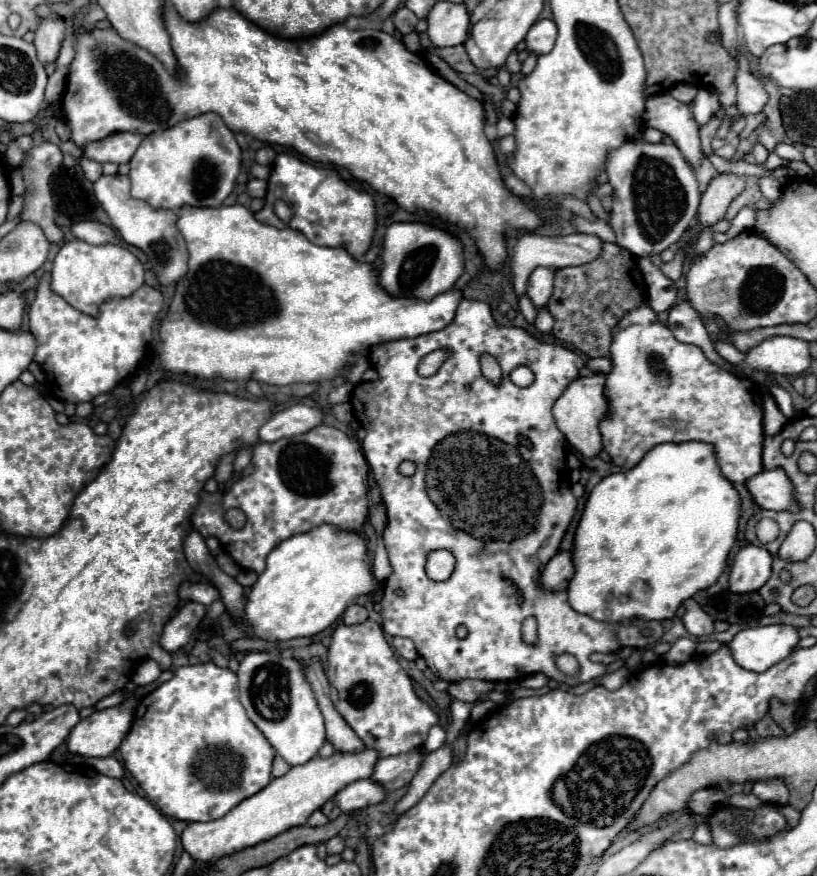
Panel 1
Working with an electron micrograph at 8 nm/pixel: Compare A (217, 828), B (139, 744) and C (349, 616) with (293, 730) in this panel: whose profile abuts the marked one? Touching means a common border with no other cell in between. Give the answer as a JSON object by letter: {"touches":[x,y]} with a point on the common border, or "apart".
{"A":{"touches":[305,762]},"B":{"touches":[250,718]},"C":"apart"}

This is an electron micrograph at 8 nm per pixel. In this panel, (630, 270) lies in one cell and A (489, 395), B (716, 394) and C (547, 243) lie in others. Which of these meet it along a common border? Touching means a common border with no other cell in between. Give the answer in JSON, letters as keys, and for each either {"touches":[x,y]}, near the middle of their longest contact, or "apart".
{"A":{"touches":[570,346]},"B":{"touches":[618,321]},"C":{"touches":[585,262]}}

